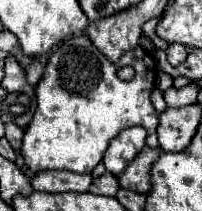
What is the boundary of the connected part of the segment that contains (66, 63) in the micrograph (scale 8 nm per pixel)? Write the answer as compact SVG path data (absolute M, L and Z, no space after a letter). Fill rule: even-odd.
M70 36L64 42L60 42L46 64L44 76L40 78L36 86L36 112L34 118L30 120L24 138L22 138L22 148L20 154L24 158L24 164L32 172L42 172L42 170L68 170L76 174L90 174L96 164L102 162L102 156L110 144L110 140L130 128L130 126L144 126L148 134L156 132L158 126L158 112L154 110L150 102L150 92L156 86L156 62L154 58L142 50L140 46L124 52L118 62L106 60L106 56L92 44L88 36ZM122 66L132 66L134 68L134 78L124 82L116 76L116 70Z

